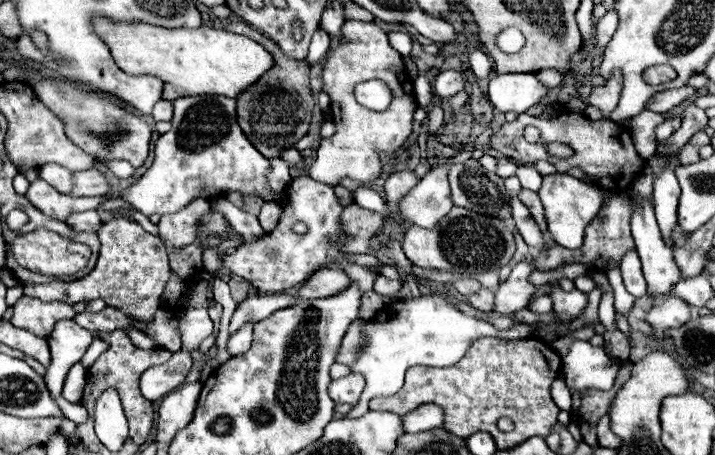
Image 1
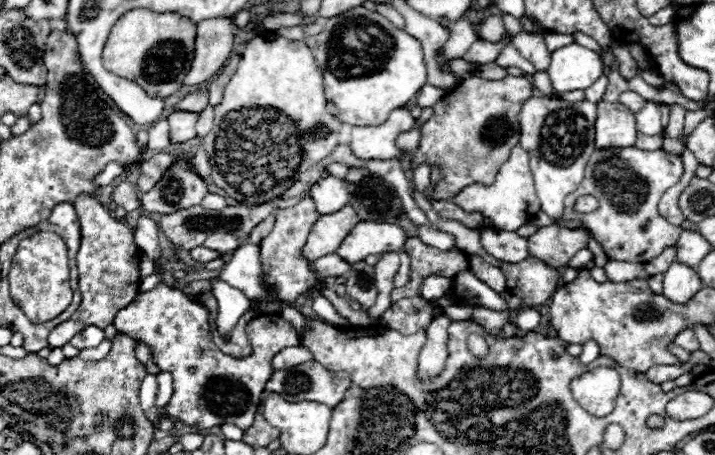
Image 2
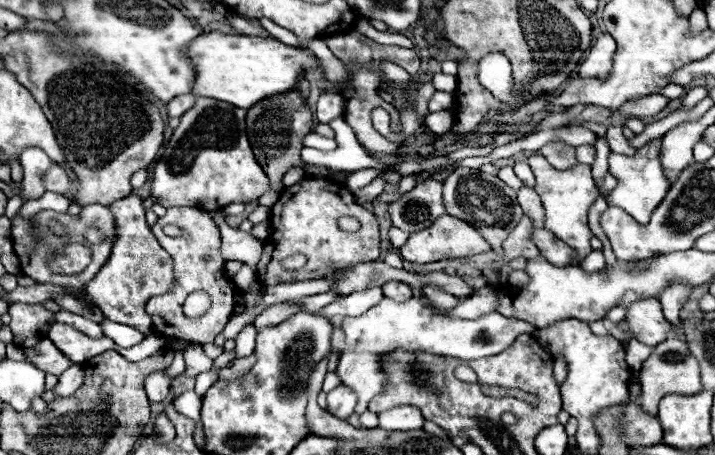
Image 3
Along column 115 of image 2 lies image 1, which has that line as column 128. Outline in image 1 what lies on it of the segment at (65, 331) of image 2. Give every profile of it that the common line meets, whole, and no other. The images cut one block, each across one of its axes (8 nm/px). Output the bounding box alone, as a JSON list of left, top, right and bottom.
[26,216,170,322]

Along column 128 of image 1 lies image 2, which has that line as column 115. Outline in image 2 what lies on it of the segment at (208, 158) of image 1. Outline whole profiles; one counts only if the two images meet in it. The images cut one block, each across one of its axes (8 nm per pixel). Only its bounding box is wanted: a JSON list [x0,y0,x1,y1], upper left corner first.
[112,182,140,212]

